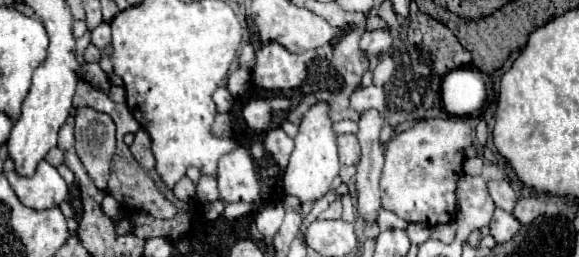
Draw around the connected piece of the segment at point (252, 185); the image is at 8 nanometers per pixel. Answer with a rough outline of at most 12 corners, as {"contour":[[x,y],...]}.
{"contour":[[248,148],[222,156],[220,199],[204,206],[216,220],[224,203],[261,198],[256,165]]}

